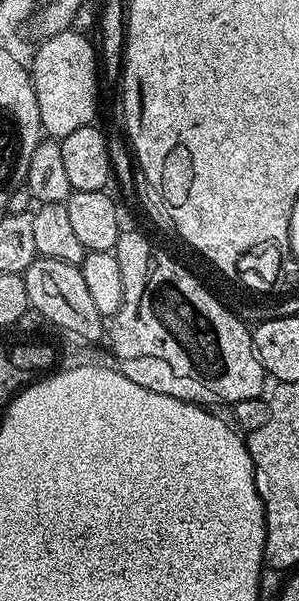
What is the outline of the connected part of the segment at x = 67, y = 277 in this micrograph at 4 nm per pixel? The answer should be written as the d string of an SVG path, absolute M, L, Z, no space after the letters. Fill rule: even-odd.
M36 256L33 263L21 274L27 292L27 304L32 309L41 311L44 322L56 325L83 341L95 341L104 336L105 319L93 304L89 290L85 288L85 279L81 275L79 266L61 263L61 259L49 259Z

